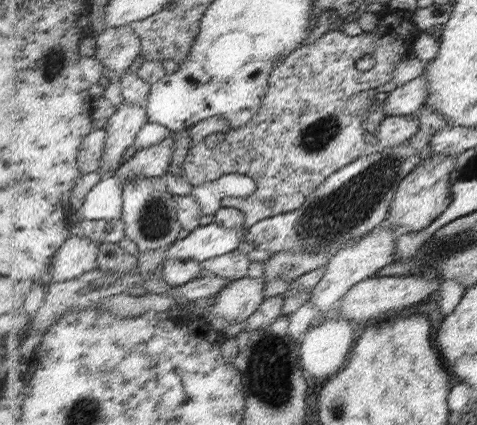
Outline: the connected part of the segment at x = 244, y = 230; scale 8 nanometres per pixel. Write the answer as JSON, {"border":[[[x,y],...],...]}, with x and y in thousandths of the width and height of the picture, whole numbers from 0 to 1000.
{"border":[[[449,518],[367,569],[346,602],[346,619],[354,609],[413,609],[428,619],[432,612],[497,588],[509,569],[522,565],[522,551],[526,534],[520,529],[480,536]]]}

